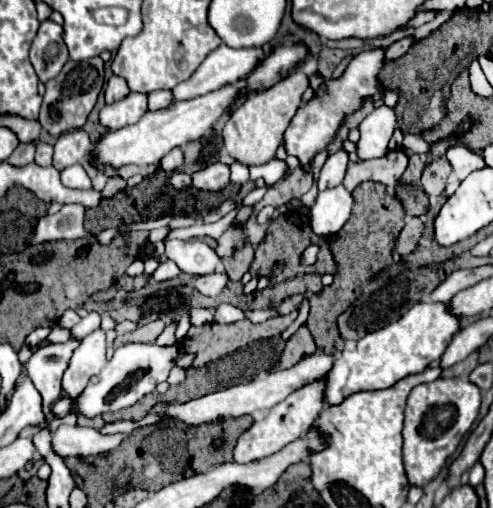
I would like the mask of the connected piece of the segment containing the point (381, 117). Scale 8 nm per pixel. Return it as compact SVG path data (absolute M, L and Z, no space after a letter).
M378 106L360 124L358 156L362 160L380 158L388 152L388 142L396 128L396 114L388 106Z

